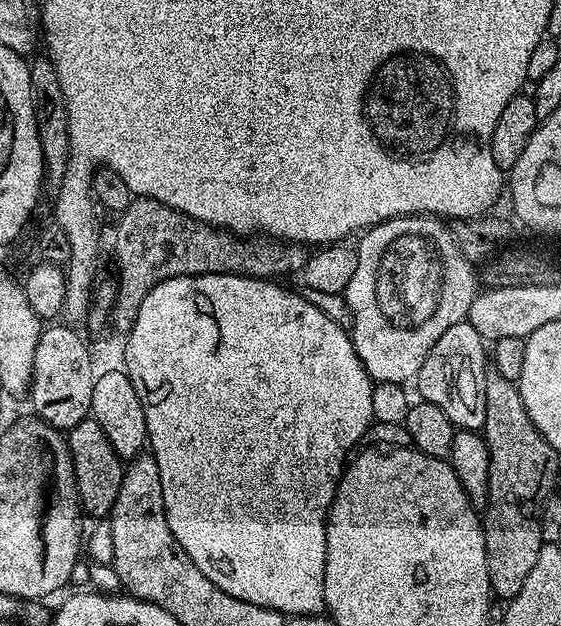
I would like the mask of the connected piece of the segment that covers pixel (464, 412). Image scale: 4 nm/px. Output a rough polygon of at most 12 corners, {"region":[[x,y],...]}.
{"region":[[469,320],[428,352],[416,385],[458,430],[486,425],[488,346]]}

